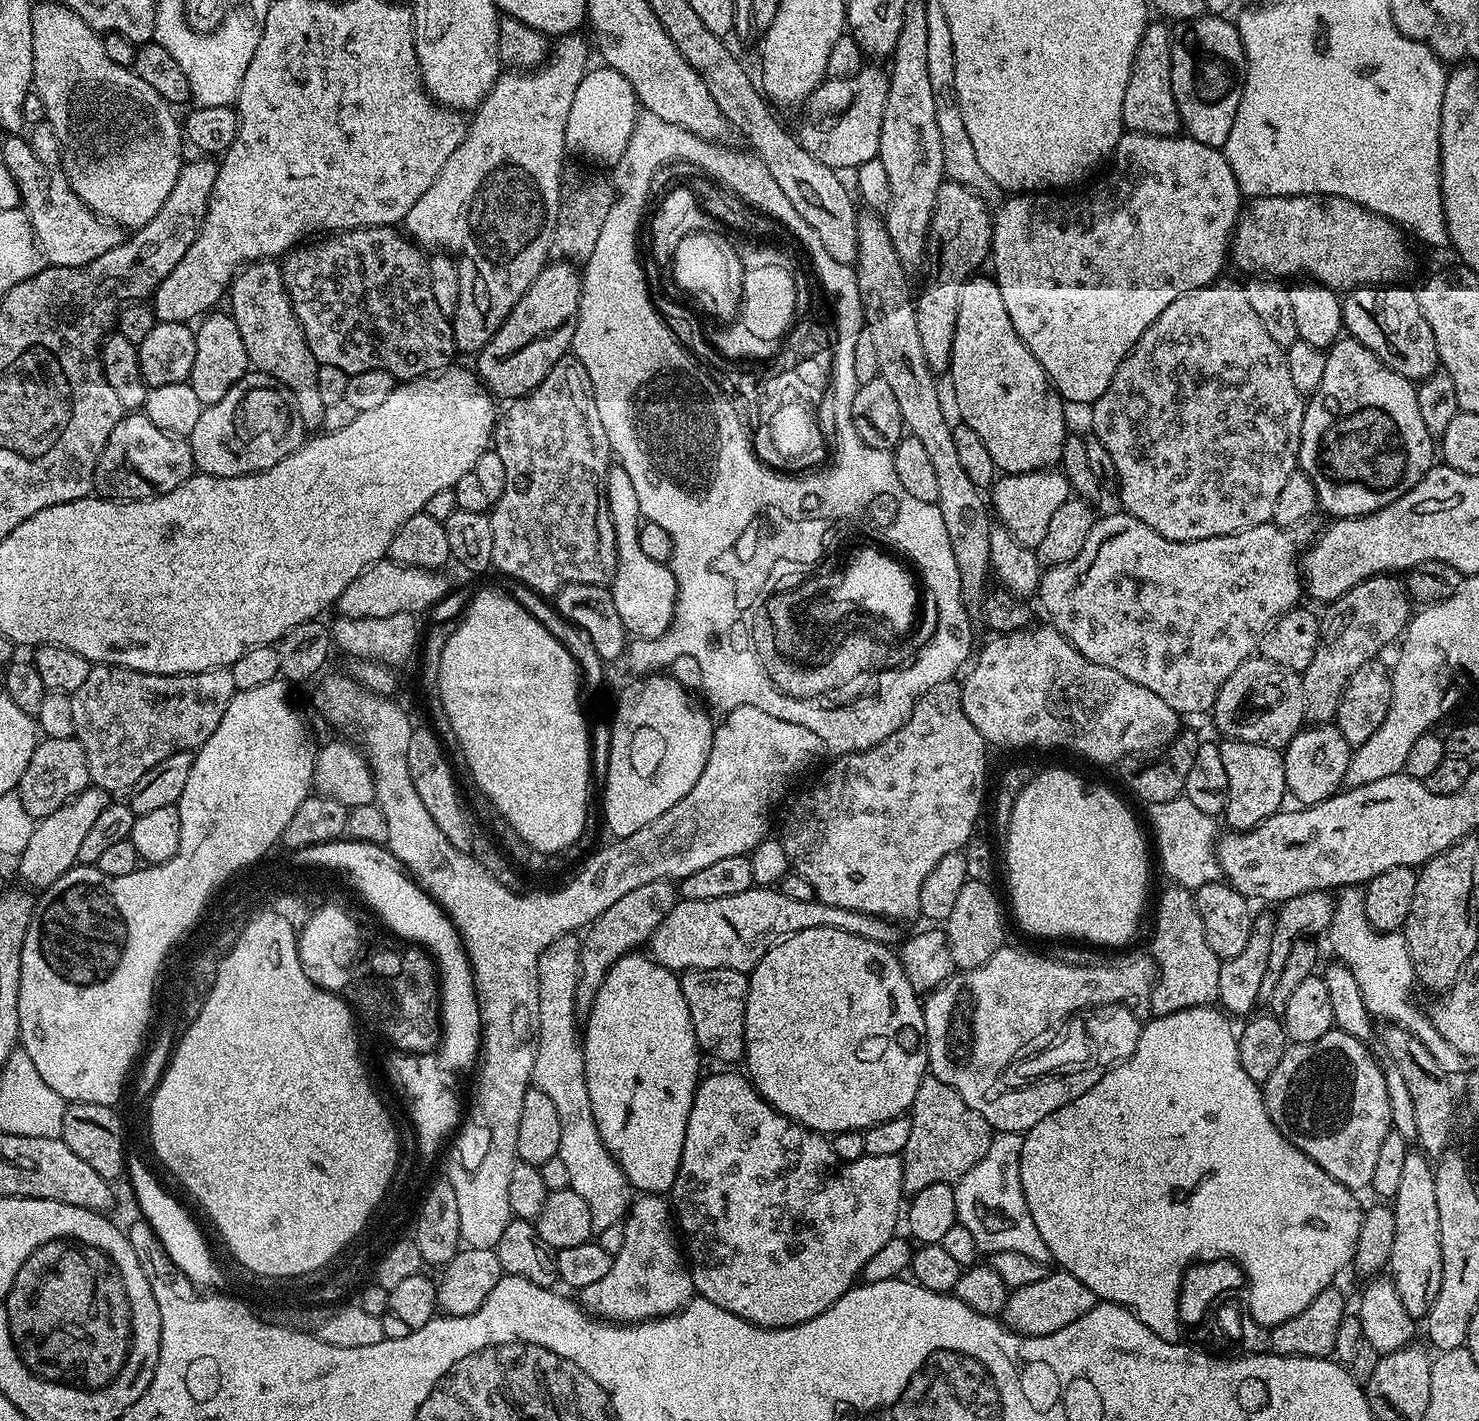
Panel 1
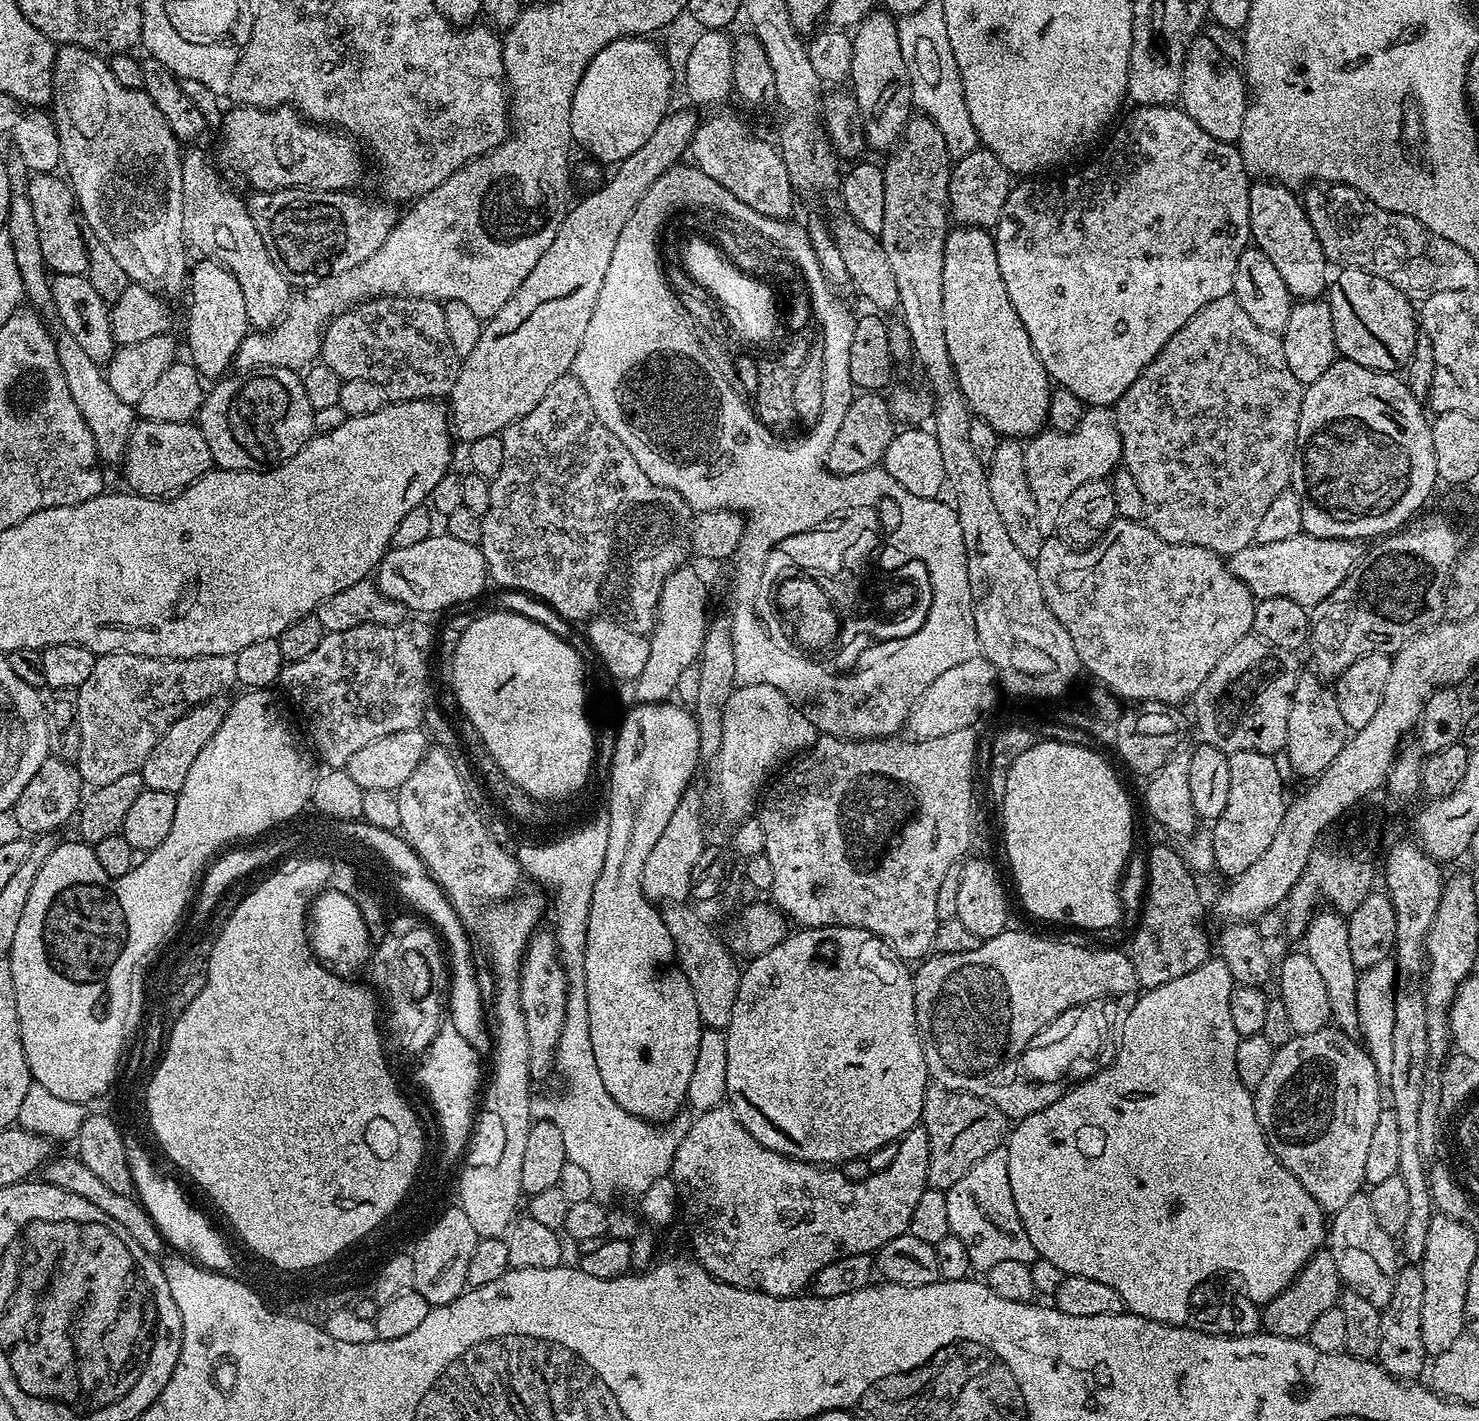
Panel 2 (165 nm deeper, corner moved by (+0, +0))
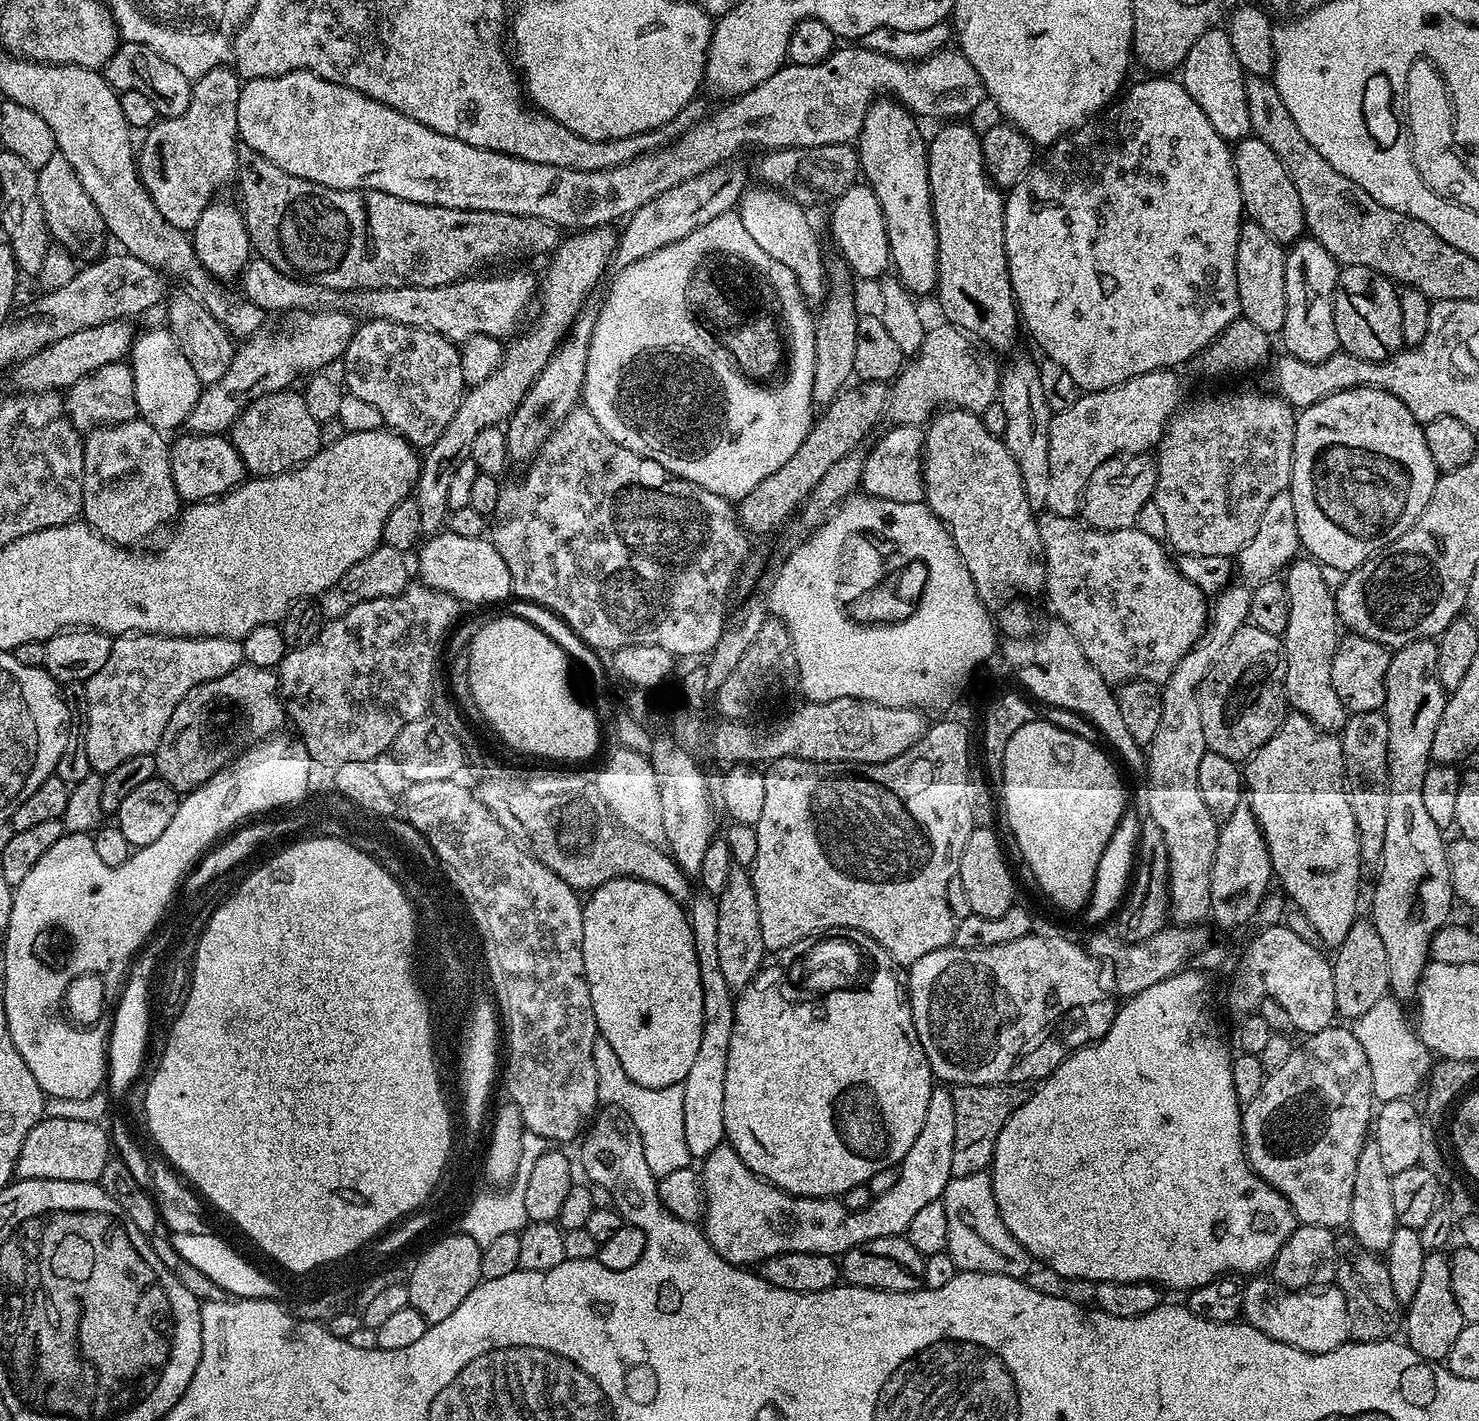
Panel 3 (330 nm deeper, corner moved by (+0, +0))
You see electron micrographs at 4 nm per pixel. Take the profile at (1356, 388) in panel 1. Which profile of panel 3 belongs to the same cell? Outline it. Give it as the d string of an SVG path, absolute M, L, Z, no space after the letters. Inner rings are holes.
M1351 388L1338 394L1330 394L1330 398L1322 398L1322 402L1314 402L1314 406L1303 409L1296 418L1296 433L1294 434L1294 458L1292 459L1292 483L1290 491L1294 498L1294 510L1298 513L1298 538L1300 547L1311 559L1319 562L1325 569L1337 568L1340 574L1347 574L1362 566L1376 553L1382 551L1388 544L1393 544L1426 510L1426 502L1430 502L1430 494L1434 494L1438 469L1434 458L1430 458L1430 450L1426 447L1424 429L1420 421L1406 410L1394 394L1377 388Z

